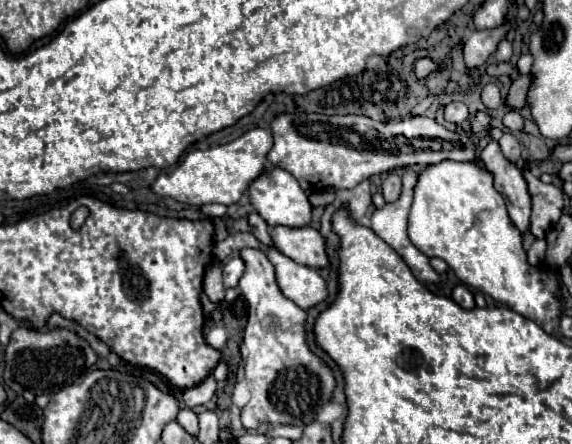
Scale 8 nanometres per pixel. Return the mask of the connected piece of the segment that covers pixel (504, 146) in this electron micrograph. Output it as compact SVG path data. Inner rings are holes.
M503 133L503 137L499 139L499 147L501 147L503 155L505 155L509 161L519 161L519 159L521 159L519 141L517 141L511 133Z

